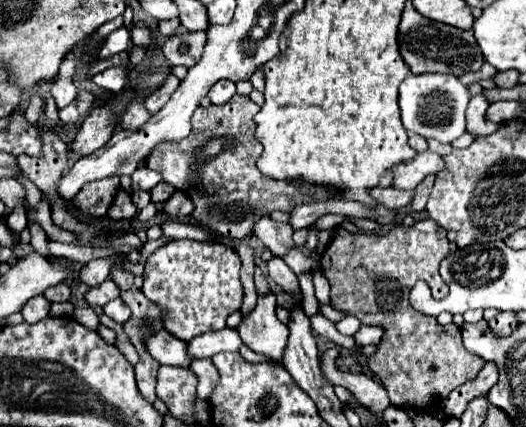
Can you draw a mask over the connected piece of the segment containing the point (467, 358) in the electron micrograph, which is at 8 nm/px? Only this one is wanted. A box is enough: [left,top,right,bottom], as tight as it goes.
[321,218,485,410]

